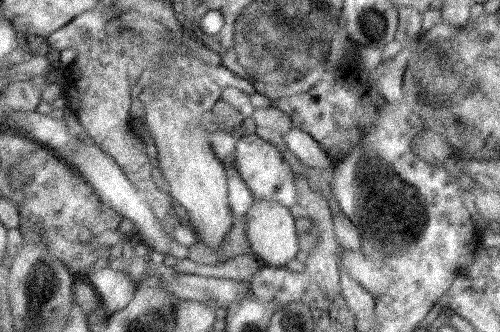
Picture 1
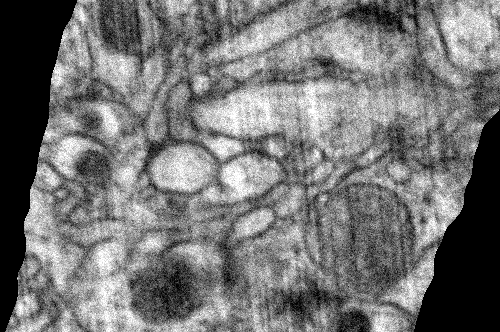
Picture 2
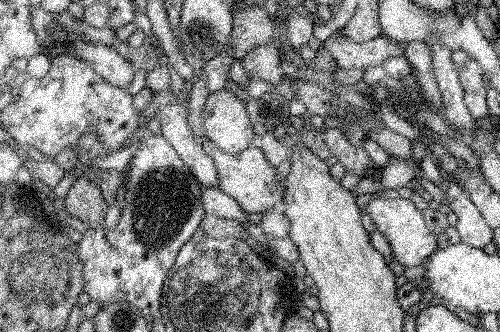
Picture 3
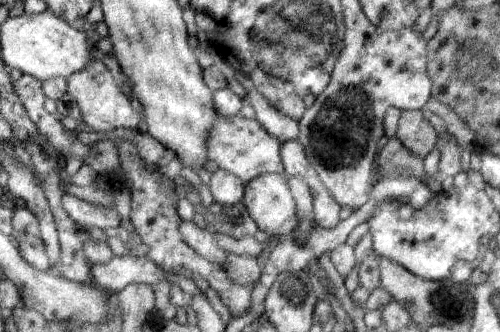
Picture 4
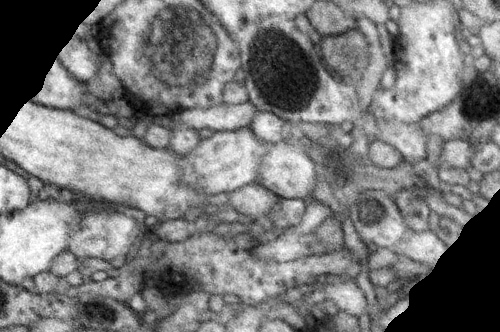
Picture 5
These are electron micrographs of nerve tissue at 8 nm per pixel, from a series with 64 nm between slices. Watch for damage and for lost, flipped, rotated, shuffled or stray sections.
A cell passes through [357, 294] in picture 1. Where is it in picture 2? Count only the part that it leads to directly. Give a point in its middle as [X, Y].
[102, 229]

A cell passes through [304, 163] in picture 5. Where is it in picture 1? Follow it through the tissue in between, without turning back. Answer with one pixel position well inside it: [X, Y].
[272, 231]

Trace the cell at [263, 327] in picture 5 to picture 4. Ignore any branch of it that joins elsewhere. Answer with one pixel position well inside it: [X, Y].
[137, 302]

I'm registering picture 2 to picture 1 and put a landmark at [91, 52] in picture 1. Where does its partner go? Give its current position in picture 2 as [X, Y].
[404, 46]

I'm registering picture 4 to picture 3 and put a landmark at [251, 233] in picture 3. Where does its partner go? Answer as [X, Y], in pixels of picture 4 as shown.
[251, 99]

